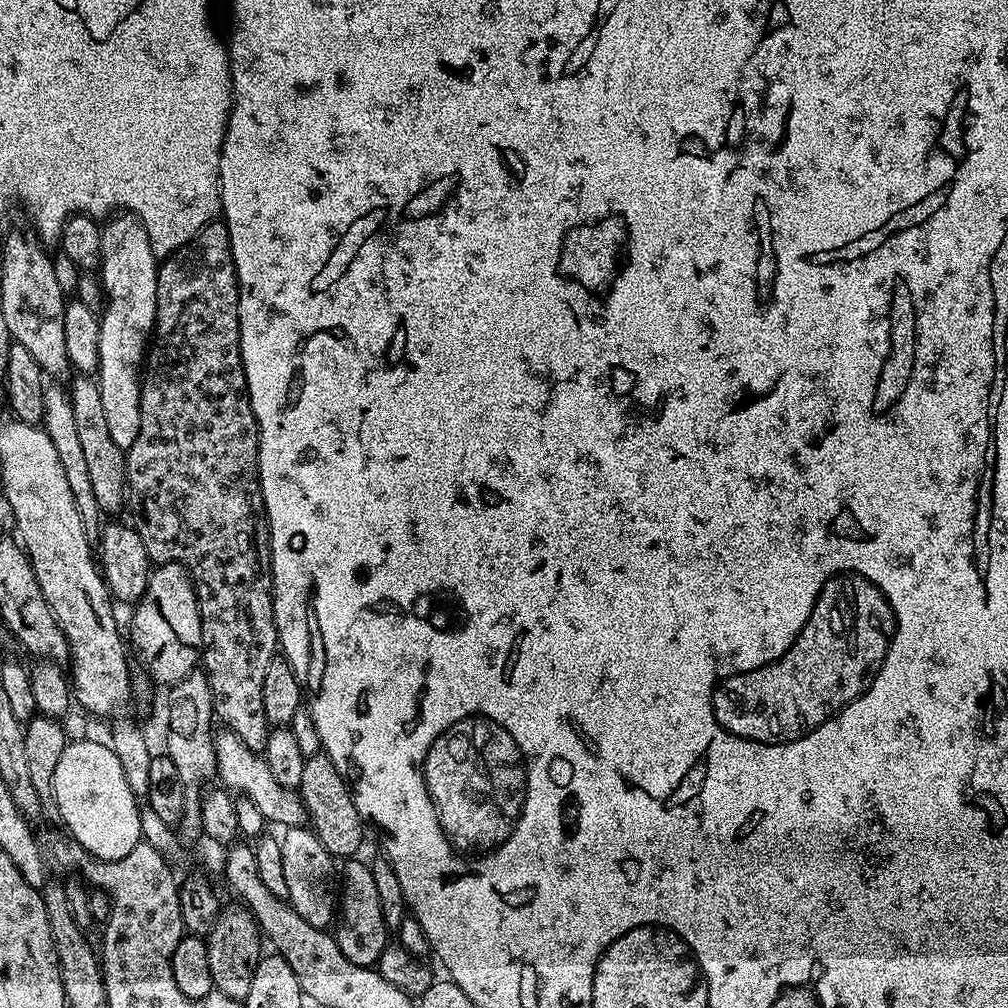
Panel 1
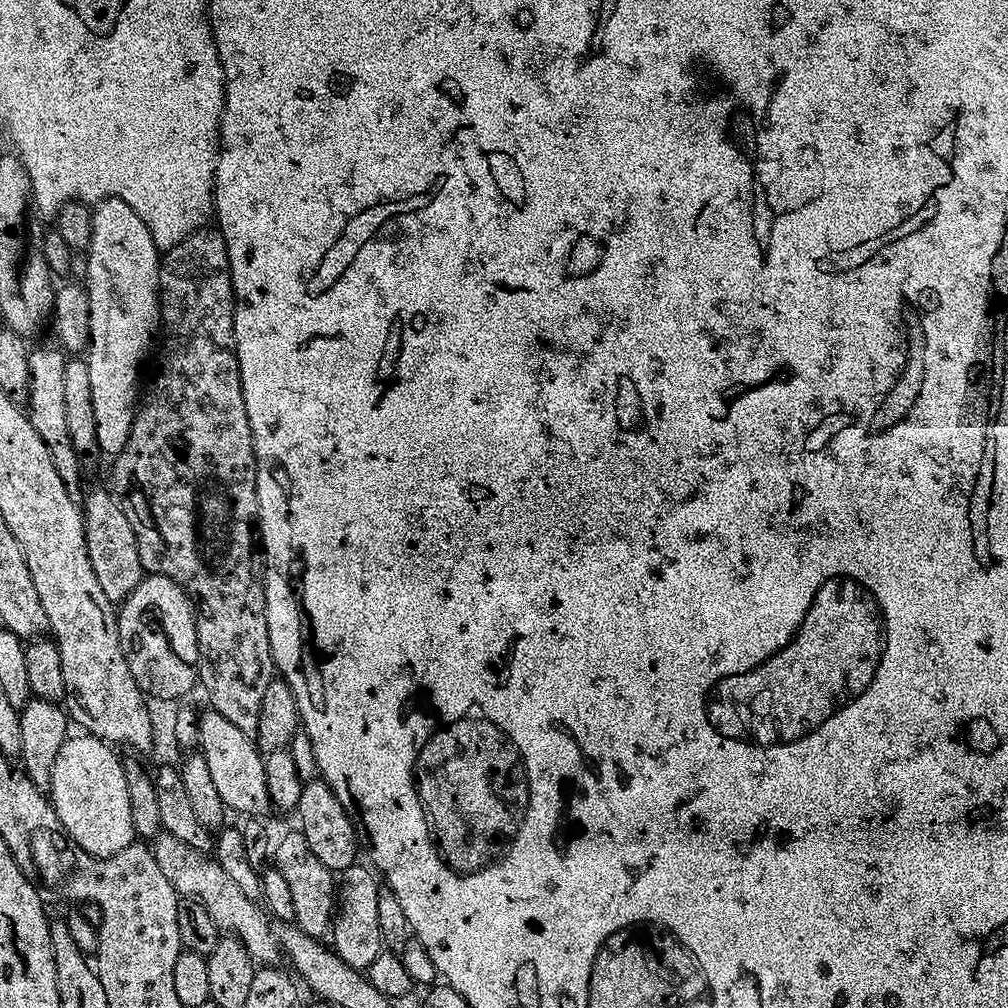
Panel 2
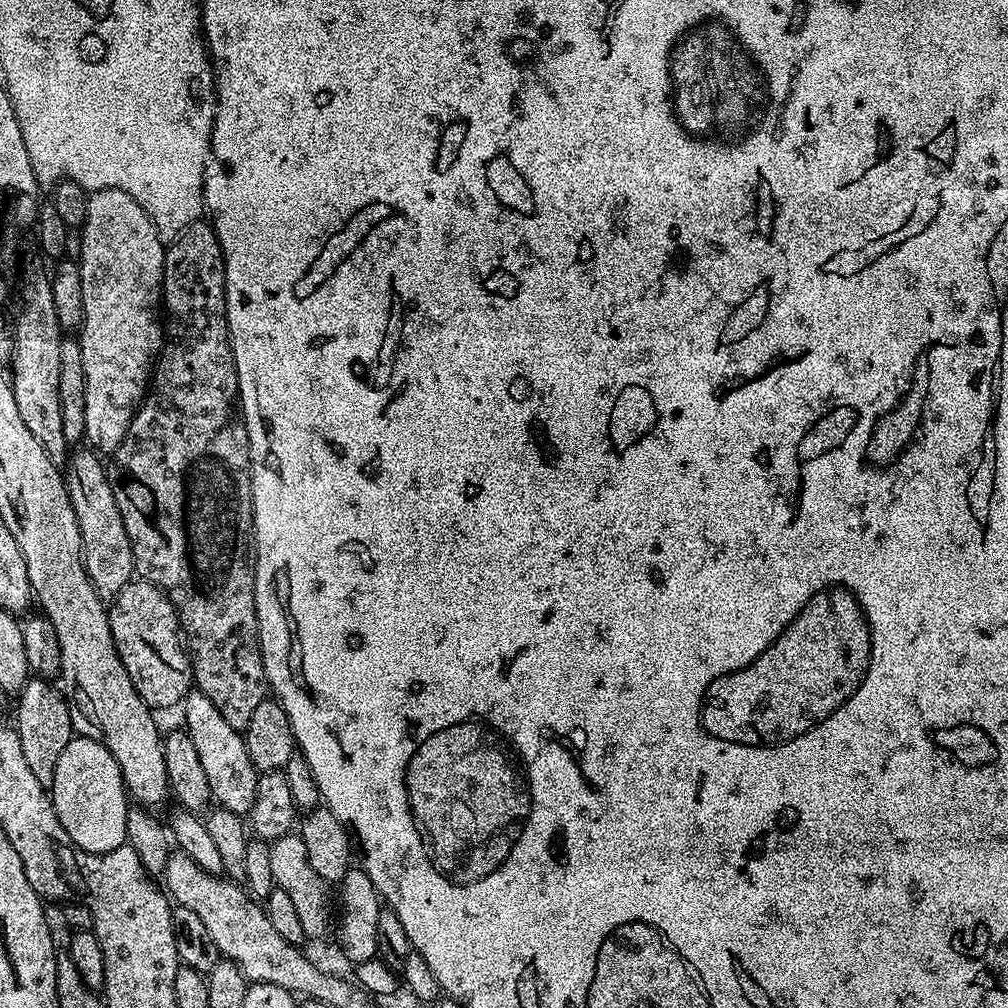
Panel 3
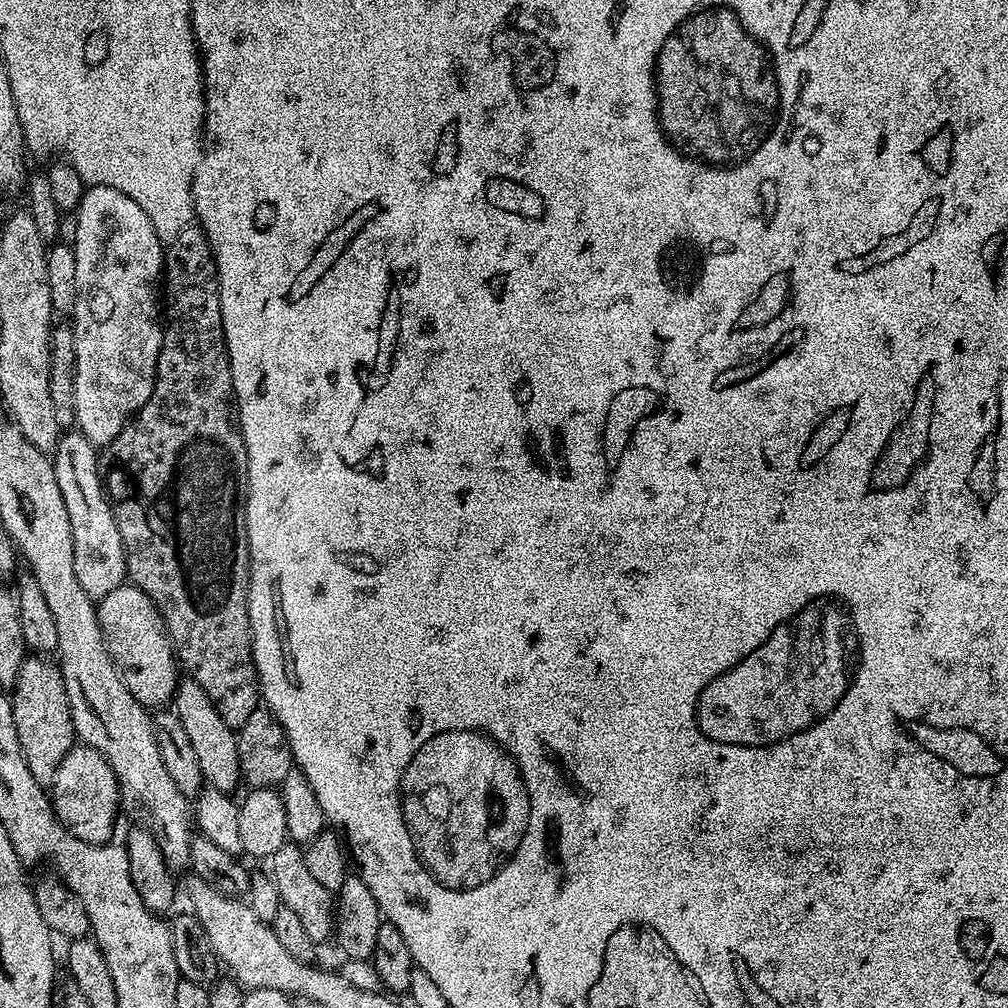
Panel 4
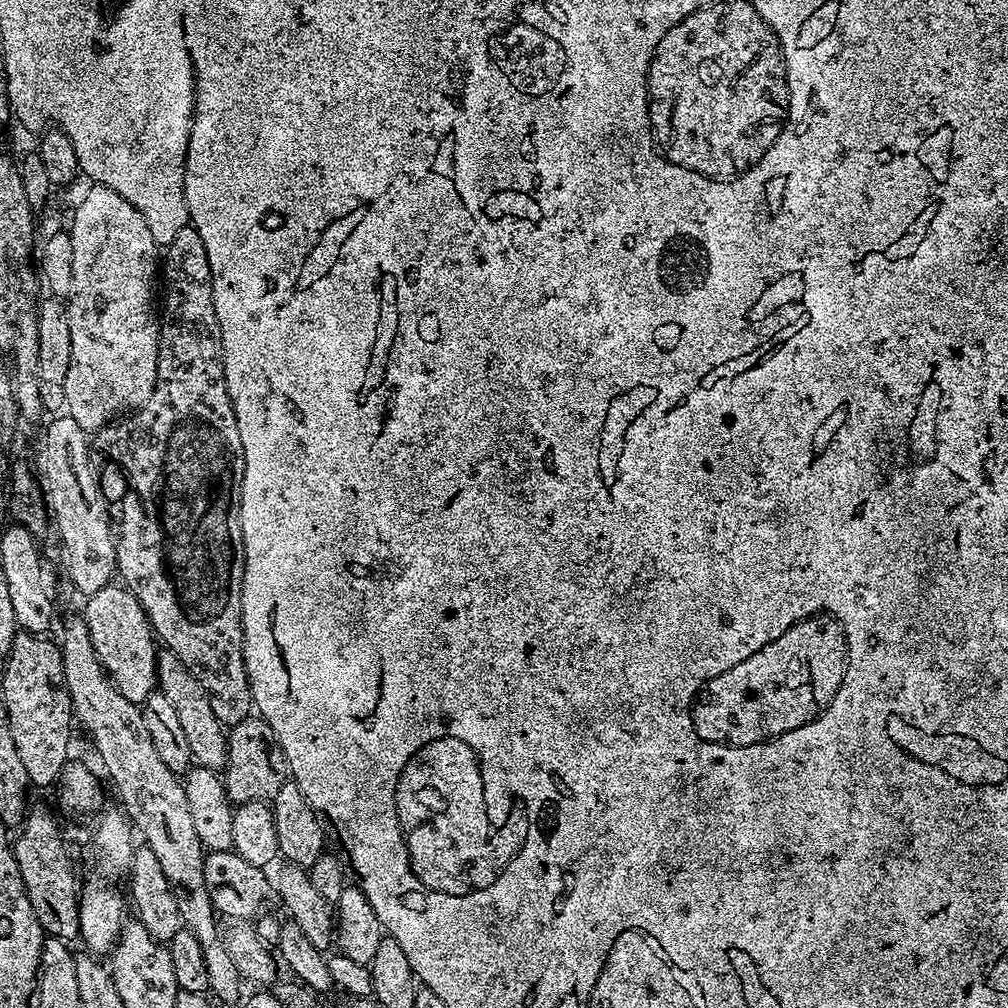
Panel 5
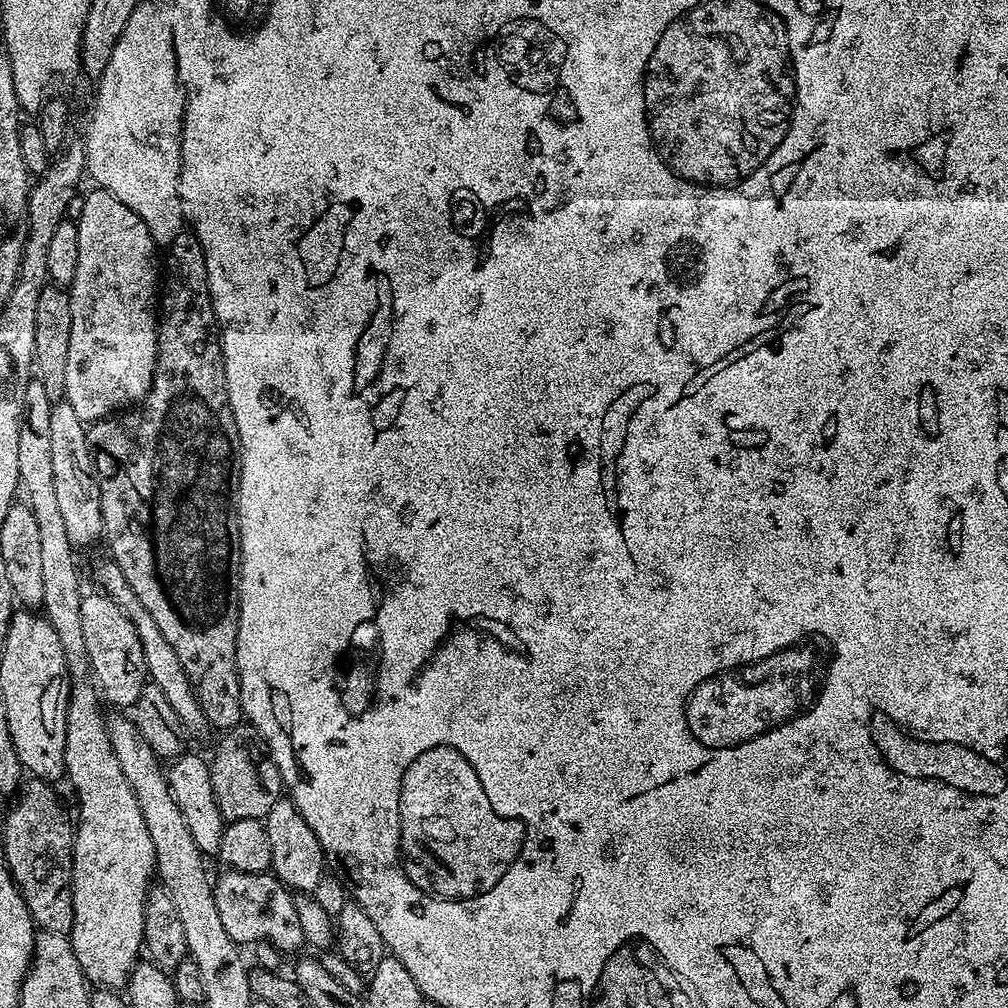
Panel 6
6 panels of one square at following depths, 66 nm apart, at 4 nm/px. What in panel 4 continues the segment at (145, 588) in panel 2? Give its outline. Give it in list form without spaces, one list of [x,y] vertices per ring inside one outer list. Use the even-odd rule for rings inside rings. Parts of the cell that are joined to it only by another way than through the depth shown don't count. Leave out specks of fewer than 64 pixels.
[[[125,582],[118,586],[118,590],[110,590],[110,594],[99,600],[96,613],[104,645],[120,669],[120,676],[130,694],[149,710],[163,709],[167,705],[164,703],[167,700],[169,703],[176,695],[178,661],[156,603],[141,588]]]

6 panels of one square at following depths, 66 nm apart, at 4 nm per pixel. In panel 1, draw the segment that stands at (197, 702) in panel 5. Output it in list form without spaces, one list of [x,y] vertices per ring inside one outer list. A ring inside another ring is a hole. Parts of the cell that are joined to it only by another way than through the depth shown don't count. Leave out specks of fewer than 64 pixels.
[[[220,730],[215,733],[212,741],[216,755],[216,776],[219,783],[233,794],[245,796],[266,819],[272,824],[280,824],[284,828],[299,828],[308,824],[308,811],[300,800],[299,791],[282,786],[274,774],[266,766],[261,753],[250,750],[246,742],[242,742],[230,731]]]

